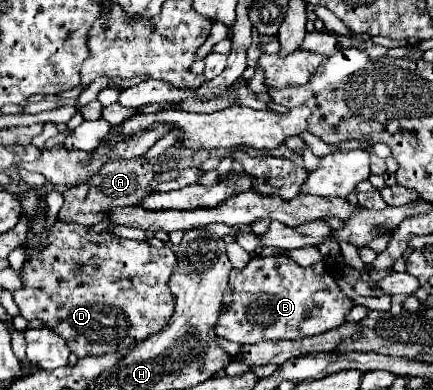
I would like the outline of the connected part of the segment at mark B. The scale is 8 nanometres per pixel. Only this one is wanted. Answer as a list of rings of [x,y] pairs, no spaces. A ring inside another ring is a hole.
[[[254,255],[244,269],[232,269],[232,303],[216,323],[216,335],[236,343],[258,343],[272,339],[302,339],[340,327],[354,301],[338,287],[338,267],[316,263],[302,267],[288,255]]]

